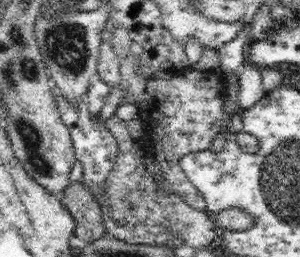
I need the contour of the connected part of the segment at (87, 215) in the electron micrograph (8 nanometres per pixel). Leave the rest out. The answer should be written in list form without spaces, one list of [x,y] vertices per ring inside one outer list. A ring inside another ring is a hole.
[[[82,180],[70,182],[60,196],[63,206],[73,215],[73,234],[77,238],[93,241],[105,236],[102,208]]]

